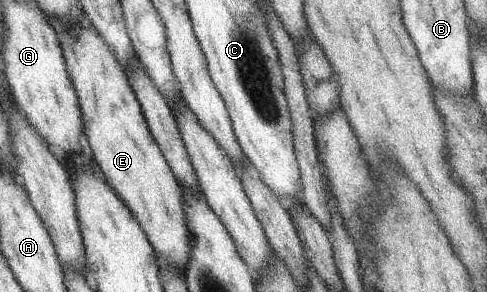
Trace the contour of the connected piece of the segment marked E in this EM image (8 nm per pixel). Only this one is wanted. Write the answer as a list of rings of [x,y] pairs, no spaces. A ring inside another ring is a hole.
[[[85,17],[71,29],[60,26],[56,18],[49,20],[62,46],[66,71],[79,103],[83,134],[92,147],[94,162],[102,170],[105,182],[128,206],[132,217],[146,234],[159,268],[176,268],[184,276],[190,248],[182,188],[150,135],[125,70]]]

